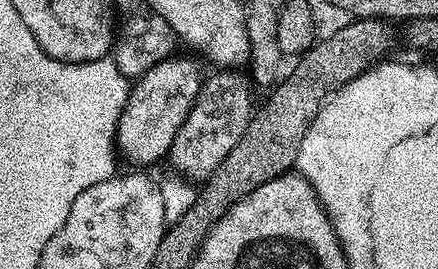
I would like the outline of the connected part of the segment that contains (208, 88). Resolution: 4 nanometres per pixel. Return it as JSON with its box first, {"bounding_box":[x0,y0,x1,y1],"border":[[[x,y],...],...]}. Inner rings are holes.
{"bounding_box":[168,67,252,179],"border":[[[222,67],[205,78],[202,89],[198,93],[192,111],[188,111],[188,119],[180,127],[176,139],[172,143],[168,157],[174,160],[179,172],[190,179],[205,179],[224,163],[224,155],[240,143],[244,131],[252,116],[250,109],[250,89],[252,82],[245,72],[234,67]]]}

